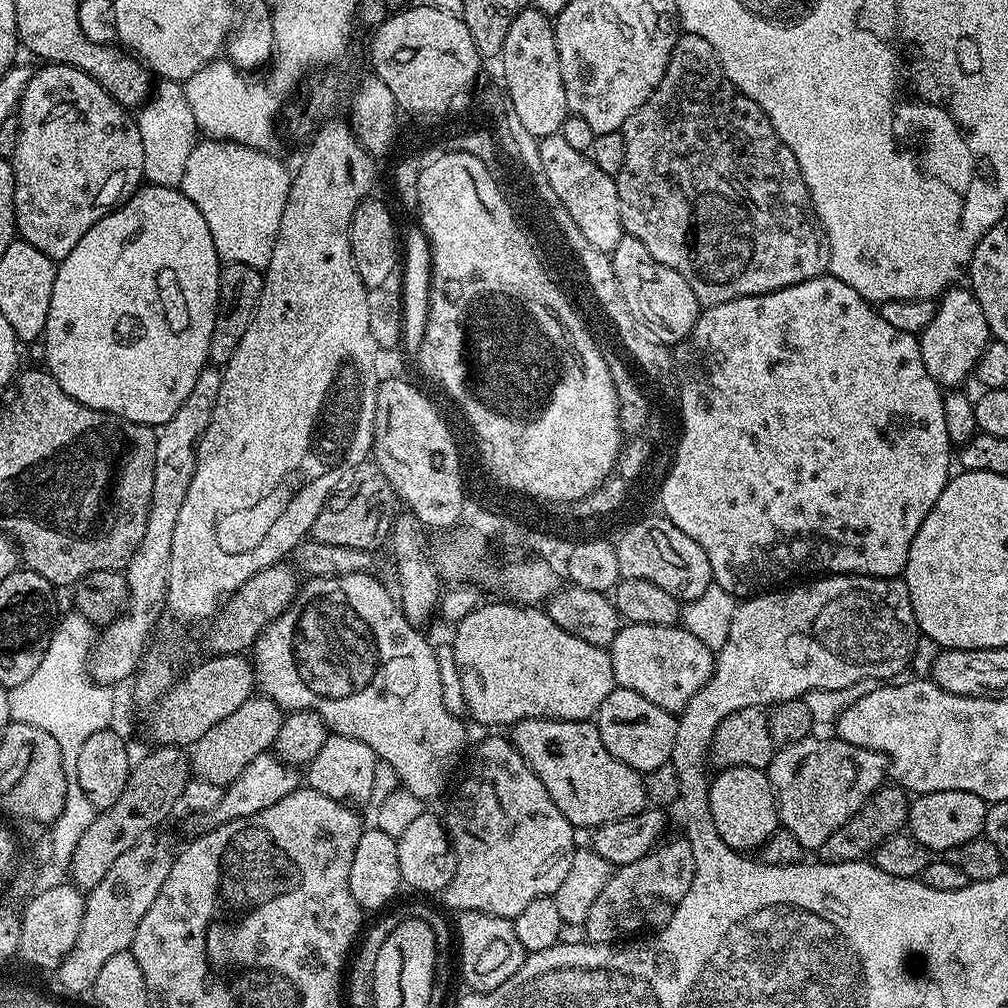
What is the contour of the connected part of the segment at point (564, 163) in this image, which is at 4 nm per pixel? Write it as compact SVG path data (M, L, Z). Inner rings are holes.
M560 131L549 136L539 137L537 146L541 159L540 172L543 183L549 184L558 194L559 201L566 206L567 213L574 218L575 225L582 235L598 249L611 253L614 246L626 235L622 226L622 210L618 210L618 186L616 177L605 174L594 166L591 155L574 150L566 143Z

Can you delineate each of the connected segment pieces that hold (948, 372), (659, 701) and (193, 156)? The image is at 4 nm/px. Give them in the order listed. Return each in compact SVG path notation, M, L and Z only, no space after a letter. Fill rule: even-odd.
M953 286L939 297L934 322L930 322L930 326L919 333L918 339L922 362L926 362L930 378L934 378L945 389L956 388L967 376L975 373L976 364L990 343L986 314L982 314L982 306L967 287Z
M625 623L610 651L617 685L642 694L642 698L654 702L654 706L662 706L662 710L673 714L679 714L686 702L706 686L716 665L713 649L694 638L690 630L677 625Z
M201 139L190 150L190 158L186 162L186 174L182 174L180 191L202 210L202 218L206 218L206 226L210 226L210 238L214 238L214 246L218 250L221 261L230 264L245 264L258 269L265 269L270 262L270 254L274 254L274 242L282 222L282 210L286 210L286 198L290 194L293 173L271 151L251 148L233 140Z

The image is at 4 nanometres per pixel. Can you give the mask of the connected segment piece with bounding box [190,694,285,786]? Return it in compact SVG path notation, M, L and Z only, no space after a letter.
M251 695L242 706L238 706L238 710L234 710L234 714L210 726L210 730L206 730L206 734L202 734L202 738L198 738L198 742L191 745L191 771L206 782L221 786L233 784L238 774L242 774L242 770L246 770L246 766L250 766L250 762L258 758L258 754L269 751L275 745L284 718L285 713L269 696Z

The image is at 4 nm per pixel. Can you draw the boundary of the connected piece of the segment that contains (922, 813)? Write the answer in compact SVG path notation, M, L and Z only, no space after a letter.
M942 790L941 792L925 792L917 795L908 806L907 831L922 846L926 846L933 854L947 854L954 846L962 846L962 842L979 840L984 836L984 823L989 805L978 794L970 794L962 790Z

